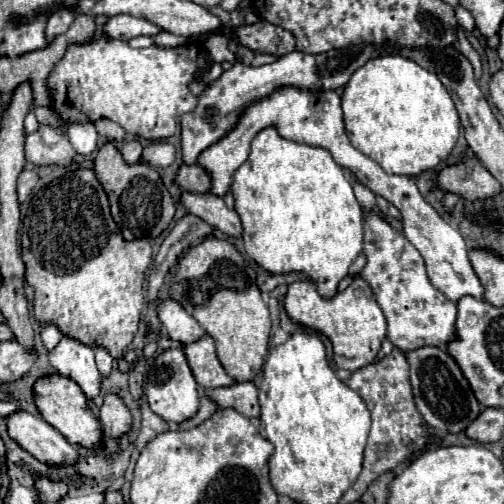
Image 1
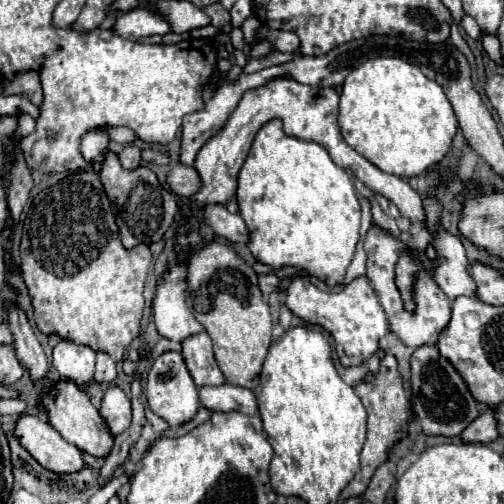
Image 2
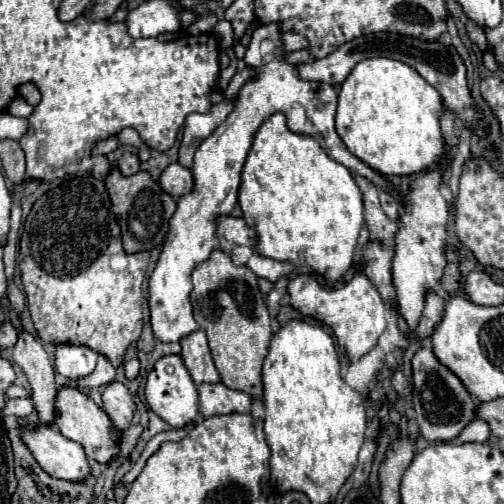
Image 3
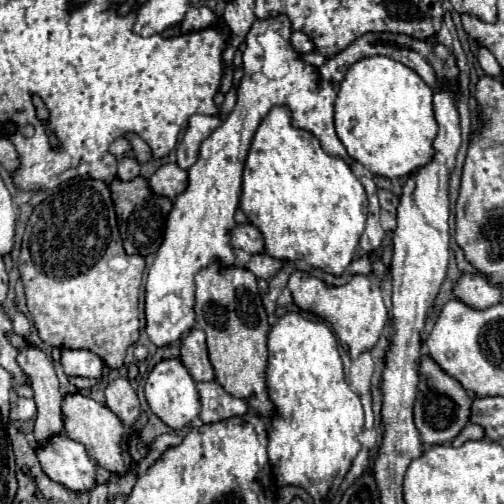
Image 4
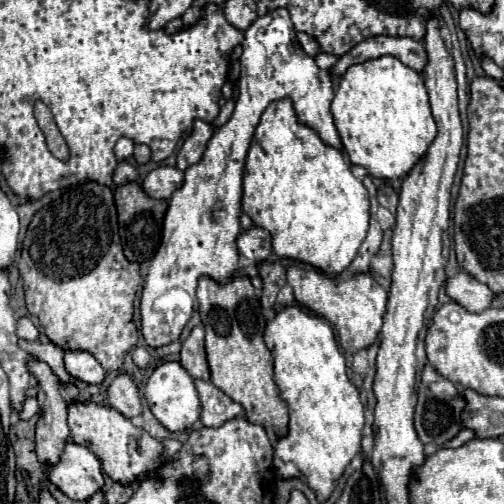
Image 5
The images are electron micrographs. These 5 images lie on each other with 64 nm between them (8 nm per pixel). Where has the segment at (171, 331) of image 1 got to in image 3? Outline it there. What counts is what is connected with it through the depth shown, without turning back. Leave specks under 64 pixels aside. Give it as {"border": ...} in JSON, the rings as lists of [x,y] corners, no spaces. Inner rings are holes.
{"border":[[[258,24],[258,30],[254,32],[250,46],[246,50],[246,56],[244,56],[246,64],[256,66],[258,72],[238,92],[234,112],[220,124],[220,128],[216,128],[216,132],[212,132],[212,136],[208,136],[208,140],[204,140],[200,144],[198,152],[194,156],[192,174],[196,180],[196,188],[188,196],[180,198],[178,208],[170,220],[170,232],[166,236],[160,260],[150,276],[148,292],[150,292],[152,332],[154,332],[156,340],[160,340],[160,342],[180,342],[184,336],[200,330],[200,324],[194,322],[192,306],[188,300],[190,290],[192,290],[190,274],[192,274],[192,268],[196,264],[204,262],[212,250],[220,248],[218,240],[216,240],[216,216],[230,214],[234,204],[238,202],[240,174],[242,174],[242,166],[248,156],[248,150],[252,146],[252,138],[254,138],[256,130],[260,128],[260,124],[266,118],[270,118],[272,114],[282,112],[286,116],[286,126],[290,132],[306,134],[306,136],[320,140],[320,146],[336,162],[340,162],[348,170],[364,176],[368,182],[386,190],[394,198],[404,200],[400,190],[392,182],[388,182],[386,176],[382,176],[380,172],[376,172],[368,164],[364,164],[360,158],[356,158],[346,148],[342,138],[336,134],[336,128],[334,128],[336,102],[338,102],[336,90],[330,84],[300,80],[296,66],[282,60],[284,58],[282,54],[284,54],[284,48],[282,48],[278,26],[276,24]],[[264,42],[274,44],[270,62],[264,62],[264,54],[262,54]]]}

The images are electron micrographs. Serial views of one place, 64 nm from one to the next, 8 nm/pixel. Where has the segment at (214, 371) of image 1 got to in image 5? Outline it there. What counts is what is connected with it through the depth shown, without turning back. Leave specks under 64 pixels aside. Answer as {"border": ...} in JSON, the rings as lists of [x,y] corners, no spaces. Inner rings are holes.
{"border":[[[196,326],[190,336],[182,342],[180,350],[180,364],[188,370],[192,378],[210,380],[210,368],[206,362],[206,350],[204,350],[204,326]]]}

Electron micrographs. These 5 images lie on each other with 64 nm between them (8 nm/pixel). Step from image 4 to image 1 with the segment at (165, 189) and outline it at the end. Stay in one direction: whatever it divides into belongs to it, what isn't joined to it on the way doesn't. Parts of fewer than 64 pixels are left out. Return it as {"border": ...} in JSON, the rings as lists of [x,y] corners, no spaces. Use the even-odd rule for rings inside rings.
{"border":[[[182,164],[176,182],[186,192],[210,192],[210,174],[200,164]]]}

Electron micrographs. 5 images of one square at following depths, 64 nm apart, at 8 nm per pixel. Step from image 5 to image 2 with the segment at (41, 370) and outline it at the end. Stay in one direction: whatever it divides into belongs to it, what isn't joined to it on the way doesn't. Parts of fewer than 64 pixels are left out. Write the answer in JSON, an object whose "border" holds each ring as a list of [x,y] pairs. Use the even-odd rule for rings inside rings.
{"border":[[[6,300],[4,304],[8,308],[8,326],[10,326],[10,332],[14,334],[14,346],[16,346],[18,360],[28,368],[32,380],[46,376],[48,360],[44,356],[44,350],[42,350],[32,326],[28,324],[26,312],[22,308],[12,308],[10,300]]]}

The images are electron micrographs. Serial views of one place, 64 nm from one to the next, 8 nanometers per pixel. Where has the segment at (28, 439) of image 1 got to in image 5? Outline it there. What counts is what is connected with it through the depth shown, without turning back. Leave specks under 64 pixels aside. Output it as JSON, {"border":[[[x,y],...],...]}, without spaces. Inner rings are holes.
{"border":[[[66,442],[58,464],[46,464],[44,468],[48,480],[72,500],[88,500],[104,486],[100,460],[76,442]]]}

